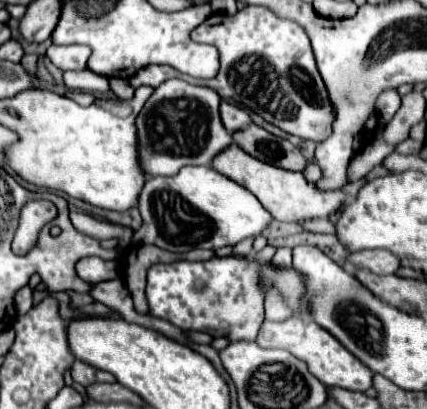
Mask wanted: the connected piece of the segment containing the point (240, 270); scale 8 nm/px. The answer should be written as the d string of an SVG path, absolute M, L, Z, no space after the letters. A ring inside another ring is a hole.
M266 245L260 253L252 253L248 257L212 257L208 261L174 261L174 263L156 263L148 269L146 281L146 299L148 299L148 315L170 321L172 325L184 331L202 331L212 337L228 337L230 341L246 339L254 341L262 323L264 323L264 285L262 285L262 265L266 265L272 255L276 253L274 247Z

